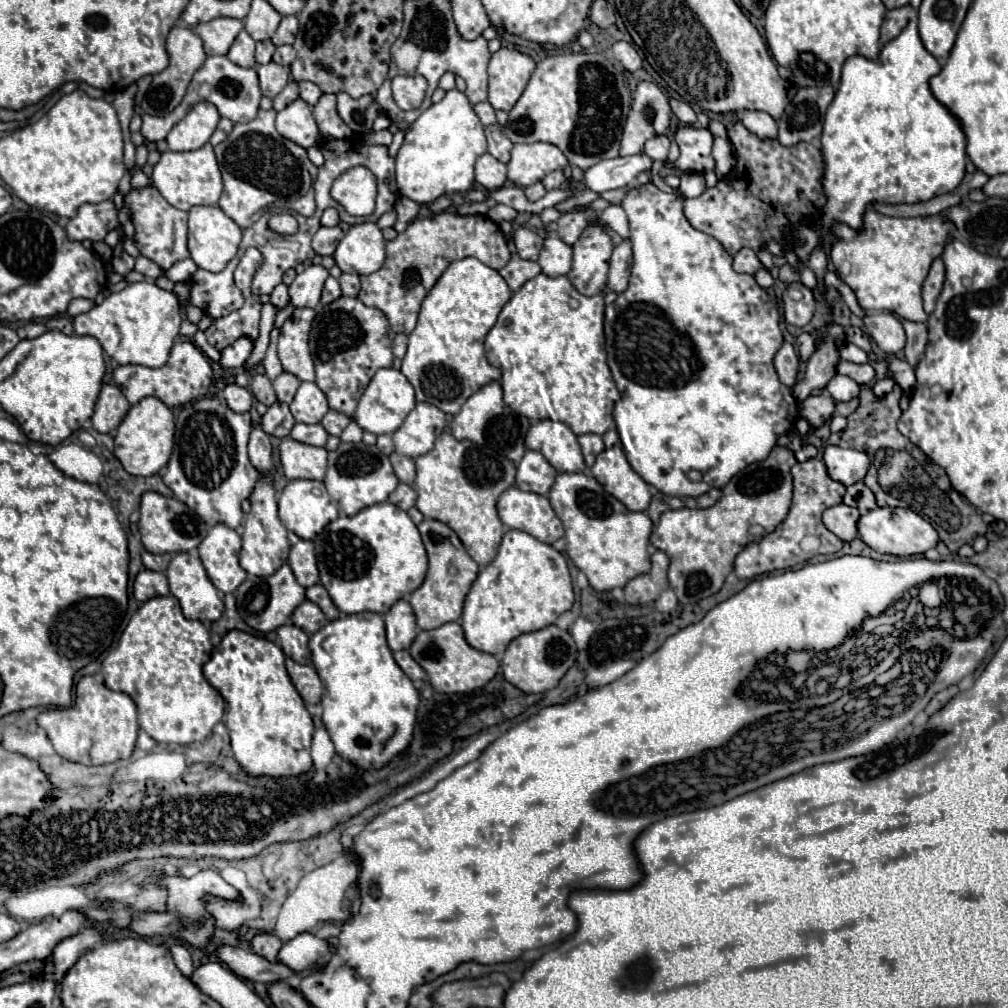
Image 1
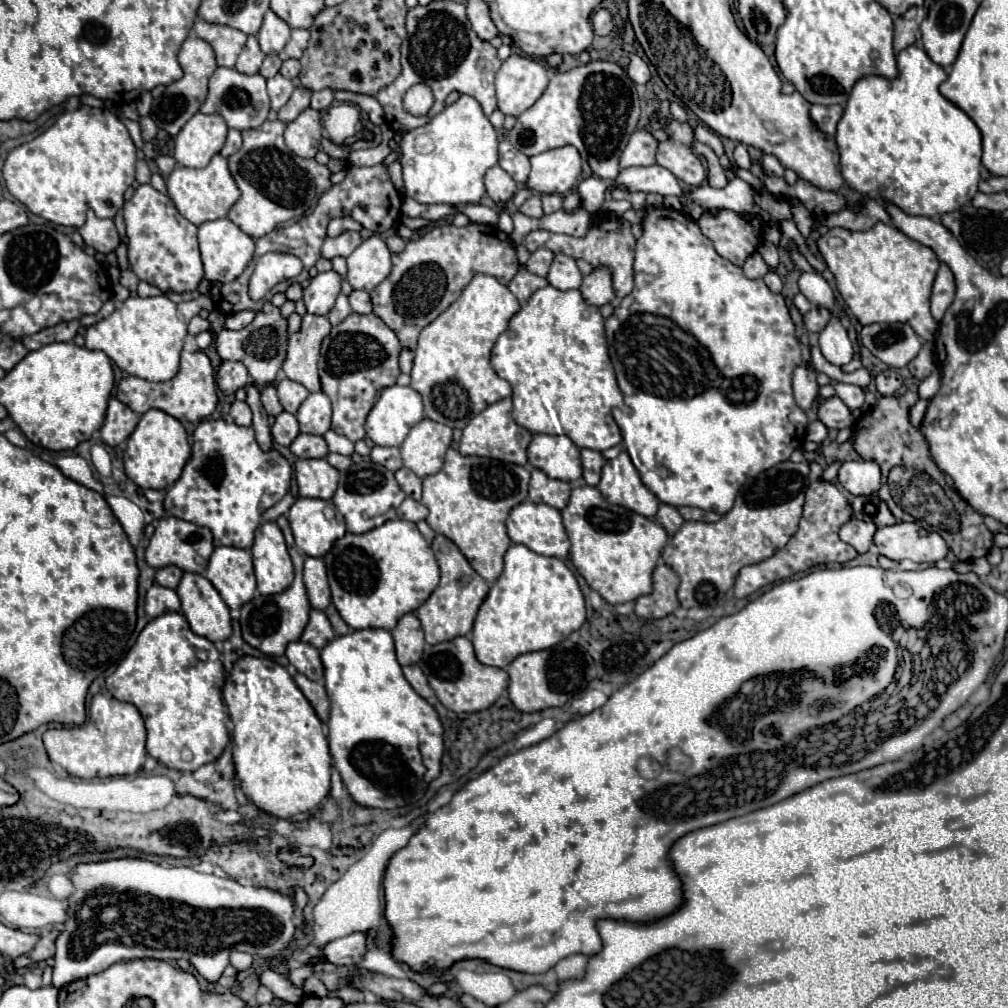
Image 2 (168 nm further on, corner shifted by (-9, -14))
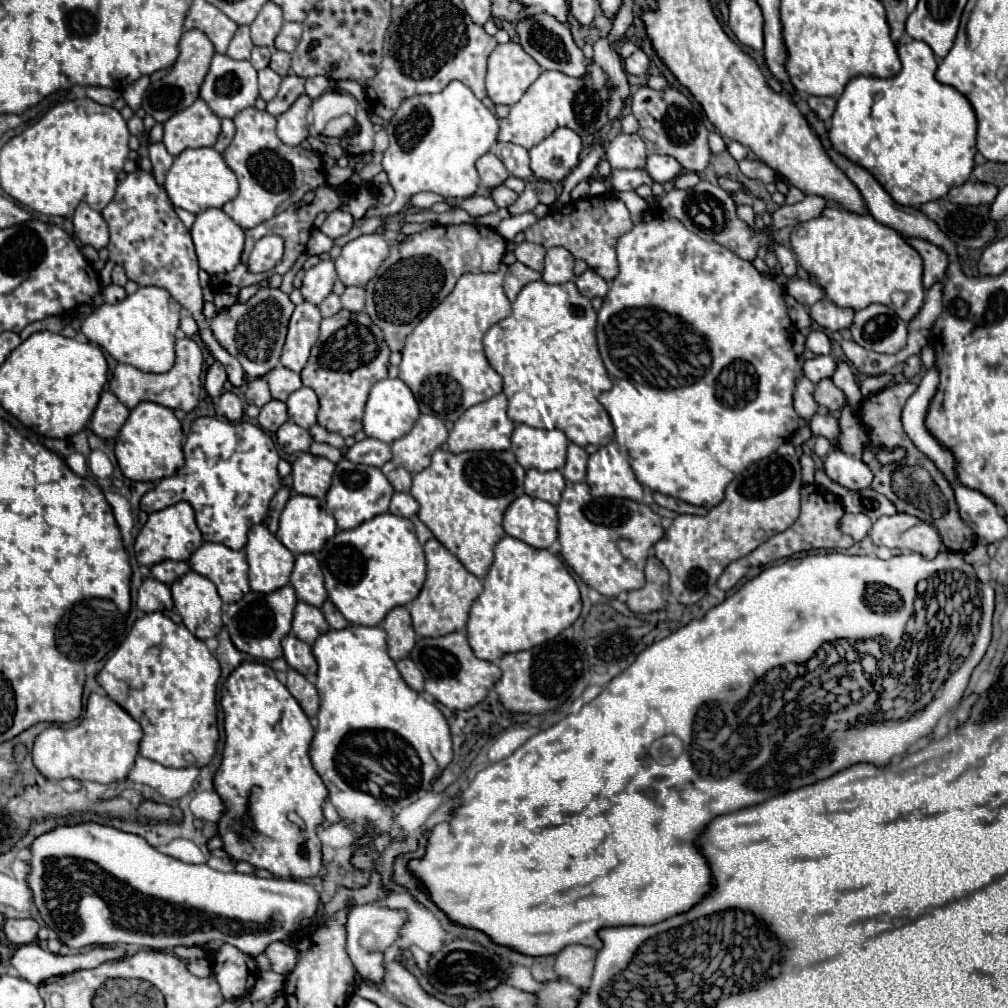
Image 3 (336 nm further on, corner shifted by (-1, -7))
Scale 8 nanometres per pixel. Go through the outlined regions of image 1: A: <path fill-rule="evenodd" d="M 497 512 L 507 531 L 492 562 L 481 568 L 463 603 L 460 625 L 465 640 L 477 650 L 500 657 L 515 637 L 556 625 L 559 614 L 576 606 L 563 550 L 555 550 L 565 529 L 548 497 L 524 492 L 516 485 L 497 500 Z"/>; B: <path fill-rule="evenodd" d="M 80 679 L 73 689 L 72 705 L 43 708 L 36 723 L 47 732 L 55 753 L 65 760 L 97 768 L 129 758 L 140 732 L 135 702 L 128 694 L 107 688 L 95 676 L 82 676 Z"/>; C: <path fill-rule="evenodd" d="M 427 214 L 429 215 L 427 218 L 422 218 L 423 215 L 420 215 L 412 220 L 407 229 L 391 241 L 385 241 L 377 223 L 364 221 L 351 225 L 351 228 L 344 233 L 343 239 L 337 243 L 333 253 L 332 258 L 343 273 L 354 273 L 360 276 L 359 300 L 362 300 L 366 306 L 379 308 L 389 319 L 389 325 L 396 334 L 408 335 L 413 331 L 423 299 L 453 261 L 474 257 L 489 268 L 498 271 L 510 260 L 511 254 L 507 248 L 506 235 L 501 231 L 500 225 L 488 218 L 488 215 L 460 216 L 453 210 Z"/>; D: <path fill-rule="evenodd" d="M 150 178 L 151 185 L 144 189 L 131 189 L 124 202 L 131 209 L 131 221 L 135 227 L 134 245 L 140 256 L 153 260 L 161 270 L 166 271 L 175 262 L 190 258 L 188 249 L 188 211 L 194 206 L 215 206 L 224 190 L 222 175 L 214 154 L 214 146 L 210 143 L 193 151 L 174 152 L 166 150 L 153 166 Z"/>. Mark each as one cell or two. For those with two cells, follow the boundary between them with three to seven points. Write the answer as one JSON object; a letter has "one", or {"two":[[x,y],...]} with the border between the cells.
{"A":{"two":[[507,530],[509,528],[522,529],[538,539],[554,545]]},"B":"one","C":{"two":[[386,241],[385,257],[382,264],[375,271],[363,274],[360,277]]},"D":{"two":[[151,183],[173,206],[187,211]]}}

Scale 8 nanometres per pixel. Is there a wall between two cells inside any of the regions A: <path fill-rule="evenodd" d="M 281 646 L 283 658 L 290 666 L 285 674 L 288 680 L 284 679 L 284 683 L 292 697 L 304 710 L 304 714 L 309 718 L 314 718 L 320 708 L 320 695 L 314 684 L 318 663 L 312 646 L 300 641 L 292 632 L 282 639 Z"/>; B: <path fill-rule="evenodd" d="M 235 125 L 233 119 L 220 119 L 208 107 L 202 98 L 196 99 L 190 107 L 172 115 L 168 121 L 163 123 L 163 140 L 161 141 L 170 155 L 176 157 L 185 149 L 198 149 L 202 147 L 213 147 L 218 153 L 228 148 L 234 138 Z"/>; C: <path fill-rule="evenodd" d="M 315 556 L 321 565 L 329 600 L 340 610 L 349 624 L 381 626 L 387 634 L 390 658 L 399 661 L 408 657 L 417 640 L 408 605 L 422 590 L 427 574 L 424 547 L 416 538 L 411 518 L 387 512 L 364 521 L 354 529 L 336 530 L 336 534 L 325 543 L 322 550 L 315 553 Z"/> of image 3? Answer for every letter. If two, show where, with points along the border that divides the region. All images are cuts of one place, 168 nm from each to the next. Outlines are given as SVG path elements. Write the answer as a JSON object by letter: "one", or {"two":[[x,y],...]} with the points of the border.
{"A":{"two":[[290,668],[295,668],[313,683]]},"B":{"two":[[221,119],[220,130],[213,146]]},"C":{"two":[[407,606],[401,605],[392,608],[381,621],[381,625]]}}

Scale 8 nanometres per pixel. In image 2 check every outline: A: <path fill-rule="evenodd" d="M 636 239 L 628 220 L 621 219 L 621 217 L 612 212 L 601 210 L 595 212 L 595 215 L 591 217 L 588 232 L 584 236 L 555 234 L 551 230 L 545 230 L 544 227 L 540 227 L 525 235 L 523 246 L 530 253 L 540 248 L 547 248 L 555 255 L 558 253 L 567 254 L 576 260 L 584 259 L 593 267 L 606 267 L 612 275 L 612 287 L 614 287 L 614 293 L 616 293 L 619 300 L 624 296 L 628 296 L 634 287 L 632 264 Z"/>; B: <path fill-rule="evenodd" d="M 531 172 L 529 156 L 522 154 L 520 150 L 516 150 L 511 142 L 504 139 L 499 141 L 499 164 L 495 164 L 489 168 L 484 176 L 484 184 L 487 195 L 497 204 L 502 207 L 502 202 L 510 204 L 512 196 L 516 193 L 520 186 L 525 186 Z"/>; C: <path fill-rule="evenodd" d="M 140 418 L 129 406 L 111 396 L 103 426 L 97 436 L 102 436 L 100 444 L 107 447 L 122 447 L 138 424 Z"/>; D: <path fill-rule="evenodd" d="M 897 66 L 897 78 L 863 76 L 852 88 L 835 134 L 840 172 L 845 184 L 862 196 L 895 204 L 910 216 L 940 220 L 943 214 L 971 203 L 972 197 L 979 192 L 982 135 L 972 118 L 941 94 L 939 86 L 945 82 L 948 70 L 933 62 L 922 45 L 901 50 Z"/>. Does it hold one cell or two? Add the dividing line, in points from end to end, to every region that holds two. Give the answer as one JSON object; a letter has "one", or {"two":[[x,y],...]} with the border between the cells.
{"A":"one","B":{"two":[[498,165],[509,175],[519,186]]},"C":"one","D":"one"}

